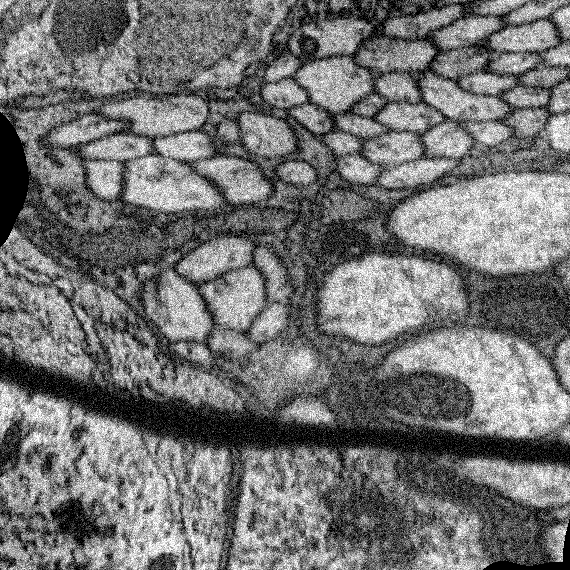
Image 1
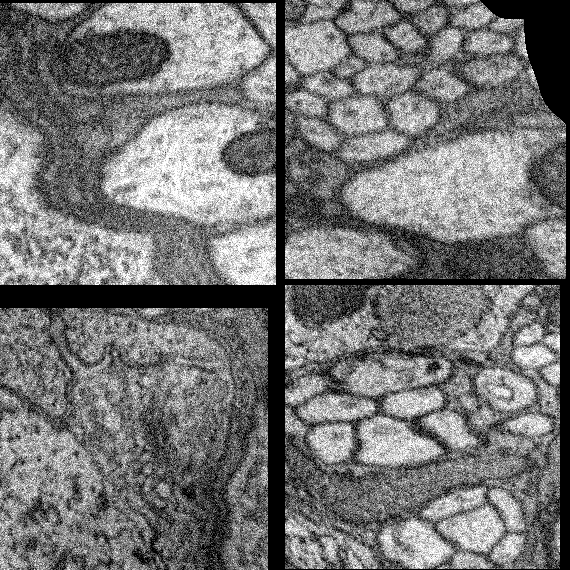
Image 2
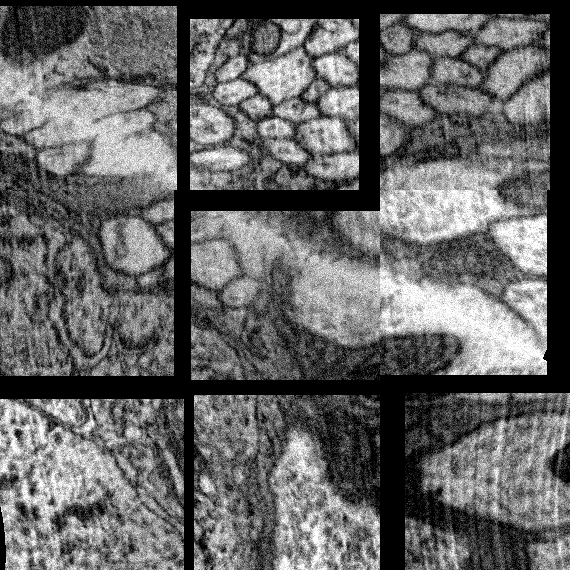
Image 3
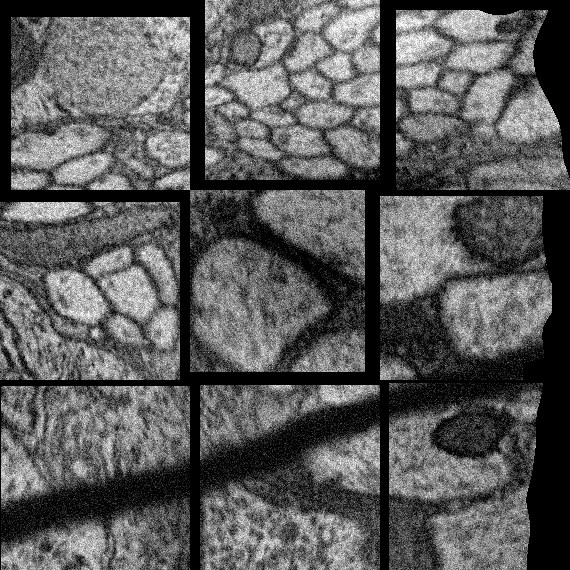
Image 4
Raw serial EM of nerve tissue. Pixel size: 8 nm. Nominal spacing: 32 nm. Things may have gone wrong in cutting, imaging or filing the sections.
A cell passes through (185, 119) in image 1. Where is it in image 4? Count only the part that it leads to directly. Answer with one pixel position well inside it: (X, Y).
(40, 152)

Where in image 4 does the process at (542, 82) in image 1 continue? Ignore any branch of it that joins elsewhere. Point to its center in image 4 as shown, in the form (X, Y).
(456, 83)

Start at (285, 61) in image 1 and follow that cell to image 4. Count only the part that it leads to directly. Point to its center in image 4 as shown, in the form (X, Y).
(212, 75)

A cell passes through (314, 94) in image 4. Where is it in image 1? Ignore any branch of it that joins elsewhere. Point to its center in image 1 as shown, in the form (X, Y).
(395, 87)

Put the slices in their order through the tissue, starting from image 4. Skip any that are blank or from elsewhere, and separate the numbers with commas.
4, 3, 2, 1

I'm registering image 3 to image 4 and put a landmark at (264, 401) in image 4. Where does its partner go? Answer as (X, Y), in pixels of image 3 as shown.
(322, 350)

